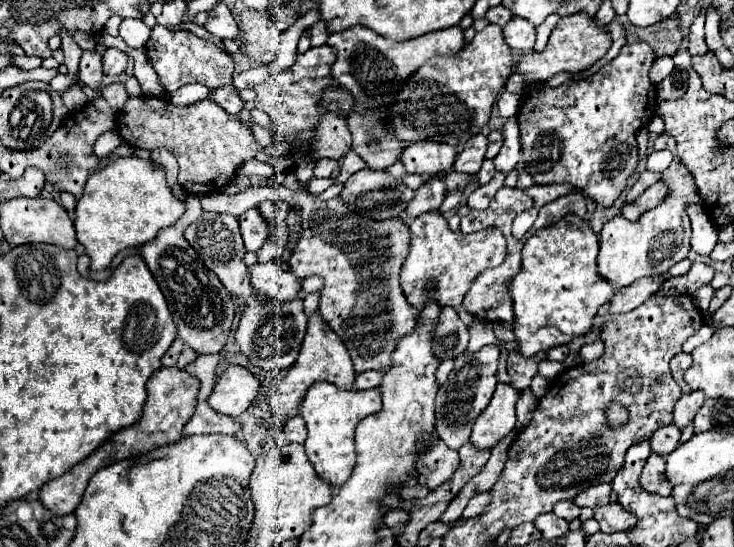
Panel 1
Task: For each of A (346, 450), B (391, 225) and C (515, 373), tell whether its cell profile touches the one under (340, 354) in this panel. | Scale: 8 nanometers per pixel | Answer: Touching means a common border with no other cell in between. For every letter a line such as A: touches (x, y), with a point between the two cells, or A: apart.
A: touches (326, 382)
B: touches (340, 340)
C: apart

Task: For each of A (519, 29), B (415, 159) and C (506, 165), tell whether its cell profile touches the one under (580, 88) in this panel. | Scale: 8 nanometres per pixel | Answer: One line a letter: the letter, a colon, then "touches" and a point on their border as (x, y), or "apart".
A: apart
B: apart
C: touches (519, 137)

